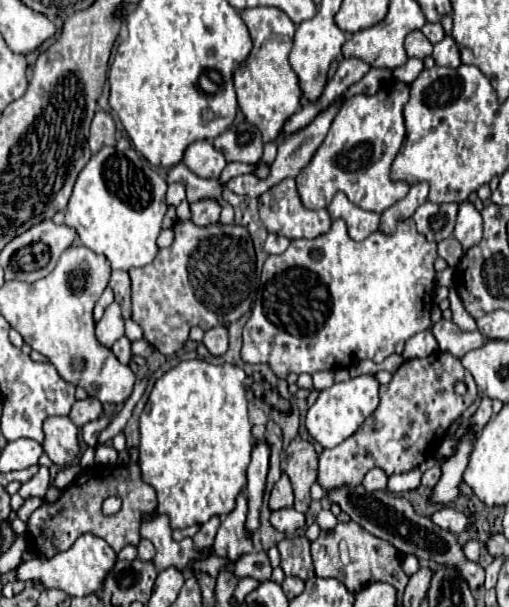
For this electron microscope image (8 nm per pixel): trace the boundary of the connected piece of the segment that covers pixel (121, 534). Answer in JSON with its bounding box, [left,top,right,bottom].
[29,451,157,557]

